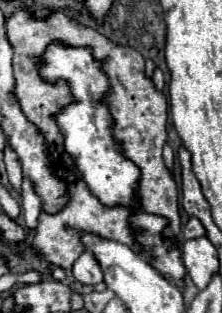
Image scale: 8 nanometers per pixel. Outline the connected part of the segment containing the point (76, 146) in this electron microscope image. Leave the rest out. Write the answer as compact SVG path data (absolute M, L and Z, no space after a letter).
M53 43L43 53L39 73L49 83L65 79L73 91L73 97L77 99L59 115L55 115L55 119L65 133L65 149L75 157L77 167L83 173L83 179L93 191L93 195L105 205L133 205L139 169L123 157L119 145L111 139L111 115L105 103L101 103L101 97L109 91L109 85L107 77L99 69L99 63L91 57L91 51L85 47L75 49Z

